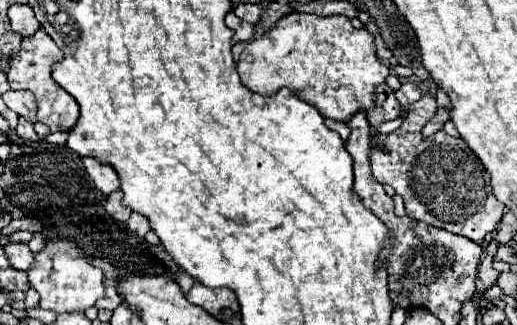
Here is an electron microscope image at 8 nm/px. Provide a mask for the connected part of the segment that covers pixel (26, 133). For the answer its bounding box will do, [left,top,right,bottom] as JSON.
[16,118,38,142]

